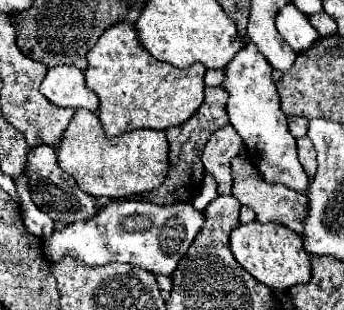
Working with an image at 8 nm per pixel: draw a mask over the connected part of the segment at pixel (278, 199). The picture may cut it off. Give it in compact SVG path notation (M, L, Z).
M235 157L231 161L231 171L233 171L233 177L235 177L233 195L241 201L241 205L247 205L247 207L251 207L257 213L257 221L259 223L275 221L275 223L281 223L281 225L285 225L285 227L289 227L289 229L293 229L295 233L301 235L301 227L303 227L303 221L305 221L305 211L307 211L307 205L309 205L305 193L297 193L297 191L287 189L287 187L263 181L255 173L255 169L253 169L249 159Z

